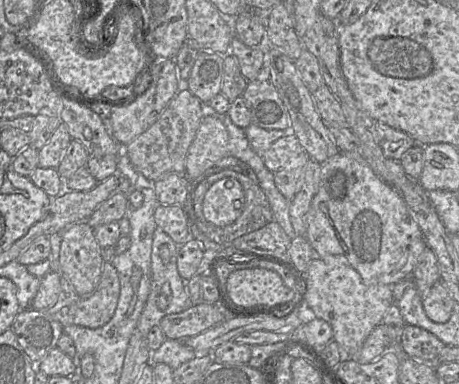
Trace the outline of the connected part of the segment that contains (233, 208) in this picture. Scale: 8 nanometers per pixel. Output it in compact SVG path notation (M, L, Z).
M232 177L201 181L195 193L197 199L195 210L198 218L203 222L205 218L218 226L233 224L241 215L245 194L242 184Z

